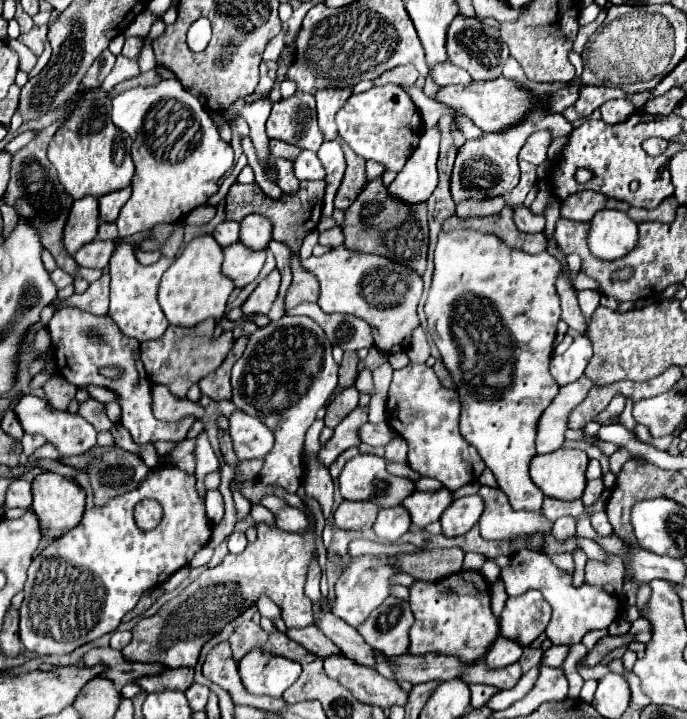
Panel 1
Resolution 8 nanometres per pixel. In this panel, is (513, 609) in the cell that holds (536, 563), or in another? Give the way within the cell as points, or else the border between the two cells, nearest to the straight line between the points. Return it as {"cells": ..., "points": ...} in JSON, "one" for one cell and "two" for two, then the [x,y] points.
{"cells":"two","points":[[509,597],[521,596],[524,592],[531,589],[539,590],[553,610],[550,623],[545,632]]}

